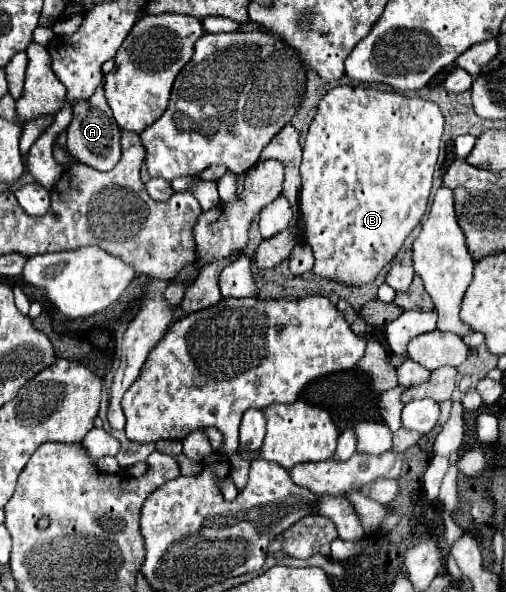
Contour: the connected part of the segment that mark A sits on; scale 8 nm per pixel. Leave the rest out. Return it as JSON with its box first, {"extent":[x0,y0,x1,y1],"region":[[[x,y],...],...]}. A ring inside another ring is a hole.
{"extent":[66,86,122,172],"region":[[[102,86],[96,90],[92,100],[88,100],[88,102],[90,104],[72,104],[74,120],[66,130],[66,134],[68,134],[66,150],[72,158],[72,162],[86,164],[90,168],[106,172],[106,170],[112,170],[120,162],[120,156],[122,156],[120,128],[116,128],[116,120],[112,120],[112,110],[108,108],[108,104],[104,100]]]}

